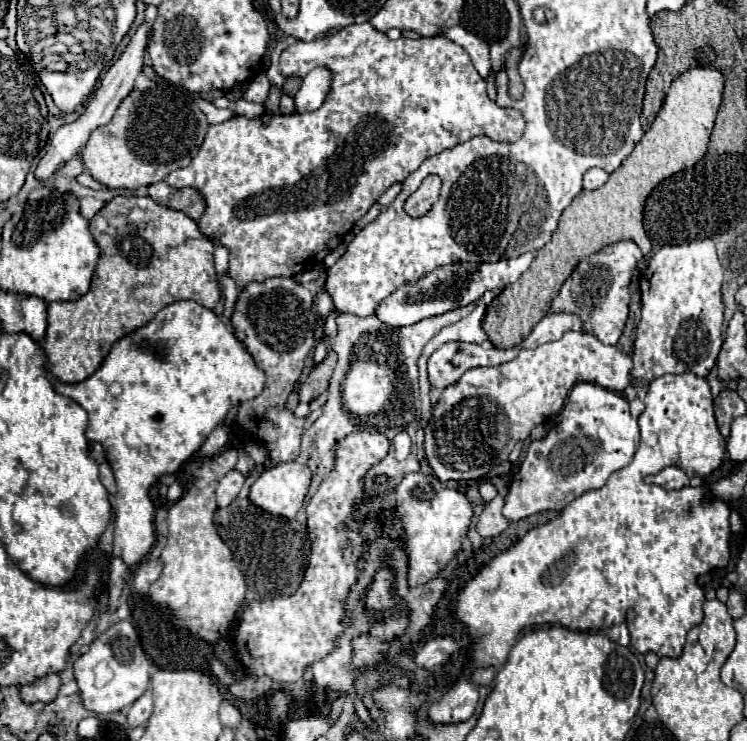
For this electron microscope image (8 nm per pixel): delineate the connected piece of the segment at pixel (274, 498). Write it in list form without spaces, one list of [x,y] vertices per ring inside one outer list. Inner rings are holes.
[[[300,462],[276,464],[274,468],[264,470],[250,488],[250,502],[262,510],[294,518],[304,504],[308,486],[312,482],[312,472]]]

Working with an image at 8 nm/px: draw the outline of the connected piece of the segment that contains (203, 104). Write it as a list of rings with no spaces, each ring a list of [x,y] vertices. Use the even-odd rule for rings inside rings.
[[[200,96],[194,98],[194,104],[206,114],[208,124],[222,124],[222,122],[226,122],[226,120],[230,120],[230,118],[234,116],[234,110],[232,110],[232,108],[226,108],[226,110],[216,108],[210,100],[204,100],[204,98],[200,98]]]

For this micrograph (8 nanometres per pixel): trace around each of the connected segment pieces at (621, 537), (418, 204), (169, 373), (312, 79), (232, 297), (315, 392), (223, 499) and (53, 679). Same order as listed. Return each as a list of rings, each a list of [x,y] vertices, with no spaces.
[[[692,374],[660,376],[648,386],[644,404],[646,408],[638,418],[642,438],[634,460],[626,468],[612,472],[602,488],[584,492],[584,496],[570,502],[554,520],[532,528],[518,544],[494,556],[464,584],[464,588],[460,588],[452,604],[452,614],[462,624],[462,634],[468,638],[470,662],[442,698],[428,708],[430,724],[466,722],[478,706],[478,690],[472,682],[474,670],[504,666],[510,648],[520,640],[520,634],[532,626],[558,624],[576,632],[598,632],[624,622],[626,610],[634,608],[636,618],[628,624],[628,630],[630,644],[640,654],[656,652],[668,658],[678,658],[682,654],[686,634],[702,620],[704,594],[696,584],[698,576],[712,568],[724,568],[730,560],[730,508],[720,498],[708,502],[708,488],[704,486],[666,490],[648,484],[648,478],[668,466],[698,468],[698,476],[712,474],[722,464],[726,446],[716,426],[714,400],[706,378]]]
[[[438,176],[424,178],[422,186],[406,200],[406,204],[404,204],[406,214],[410,214],[412,218],[426,216],[432,210],[432,206],[438,202],[440,188],[442,188],[442,182]]]
[[[180,300],[180,302],[174,302],[174,304],[166,306],[166,308],[162,308],[162,310],[160,310],[148,324],[144,324],[142,328],[138,328],[138,330],[130,332],[128,336],[120,338],[120,340],[112,346],[110,354],[104,358],[104,364],[98,368],[98,372],[92,374],[88,380],[80,382],[80,384],[58,384],[58,382],[54,382],[54,388],[56,388],[62,396],[72,398],[76,404],[80,404],[80,406],[88,412],[86,438],[88,438],[90,442],[102,444],[102,448],[104,448],[104,452],[106,452],[106,460],[108,460],[108,464],[110,464],[110,468],[112,468],[112,472],[114,472],[116,484],[118,484],[118,492],[116,492],[116,496],[114,496],[114,546],[112,546],[112,556],[124,560],[126,566],[134,566],[134,564],[138,564],[138,562],[150,552],[150,548],[152,548],[154,542],[156,542],[156,534],[154,534],[154,506],[152,506],[152,502],[150,502],[150,498],[148,498],[150,486],[152,486],[160,476],[164,476],[164,474],[178,474],[178,472],[186,466],[186,462],[190,462],[190,460],[196,456],[196,452],[200,450],[200,446],[202,446],[202,442],[206,440],[206,436],[226,418],[226,414],[228,414],[228,410],[230,410],[232,406],[236,406],[236,404],[240,404],[240,402],[244,402],[244,400],[256,398],[256,396],[262,392],[262,388],[264,388],[264,372],[260,372],[260,370],[256,368],[256,362],[254,362],[254,358],[248,354],[248,350],[244,348],[244,344],[236,340],[234,332],[232,332],[212,310],[196,304],[194,300]]]
[[[324,66],[314,68],[304,80],[302,86],[298,90],[298,94],[294,96],[296,102],[296,112],[312,112],[318,110],[332,88],[332,72]]]
[[[230,276],[222,278],[220,286],[222,286],[224,298],[226,298],[226,304],[224,304],[224,306],[226,306],[226,308],[224,308],[224,316],[226,316],[226,320],[232,320],[232,314],[234,314],[234,306],[236,306],[236,300],[238,300],[238,294],[240,294],[240,290],[238,290],[236,282],[234,282]]]
[[[330,350],[328,356],[318,366],[314,366],[306,384],[300,386],[300,390],[298,390],[300,392],[300,402],[310,402],[310,400],[318,398],[328,388],[334,364],[336,364],[336,352]]]
[[[238,470],[228,472],[228,474],[220,480],[220,484],[218,484],[218,490],[216,490],[216,504],[218,504],[220,508],[228,506],[228,504],[238,496],[242,484],[244,484],[244,476],[242,476]]]
[[[48,674],[38,678],[32,684],[26,684],[20,688],[20,698],[24,704],[50,704],[52,700],[56,700],[60,690],[60,676],[58,674]]]

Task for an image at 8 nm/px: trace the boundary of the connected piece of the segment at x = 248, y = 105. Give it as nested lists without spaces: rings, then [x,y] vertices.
[[[238,100],[236,104],[234,104],[234,110],[236,110],[236,114],[240,114],[240,116],[246,116],[246,118],[256,118],[256,116],[260,116],[262,112],[264,112],[264,106],[262,104],[254,104],[254,102],[248,102],[248,100]]]

